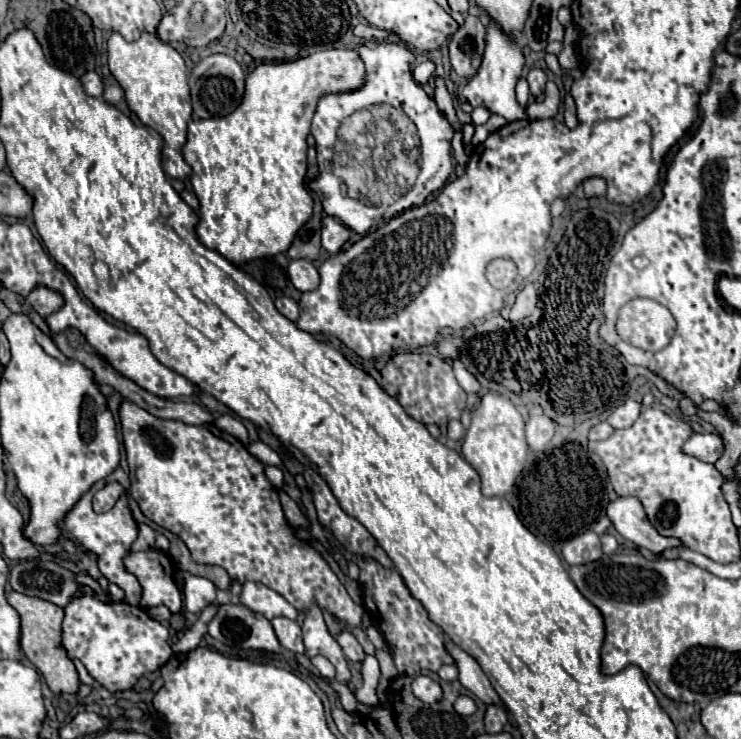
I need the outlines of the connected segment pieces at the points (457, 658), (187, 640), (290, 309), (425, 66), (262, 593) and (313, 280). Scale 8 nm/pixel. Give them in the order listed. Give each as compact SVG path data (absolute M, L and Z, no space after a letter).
M446 638L446 646L448 652L452 654L456 668L458 668L458 680L464 688L468 688L474 696L478 696L484 704L502 704L496 690L492 688L490 680L486 678L486 674L482 672L482 668L478 666L478 662L466 654L464 650L460 650L460 646L456 646L450 638Z
M212 604L212 606L208 606L202 614L200 614L200 618L188 628L188 630L184 630L184 634L182 634L182 638L172 646L172 650L178 654L178 652L190 652L190 650L194 650L198 644L200 644L200 640L202 640L202 636L206 634L206 626L208 626L208 622L212 620L212 616L216 614L216 604Z
M278 298L276 300L276 310L282 314L282 316L286 316L288 320L292 320L292 322L296 322L298 320L298 304L292 300L292 298Z
M426 60L426 62L416 64L416 66L414 66L414 78L416 78L416 82L426 84L426 82L434 76L434 70L436 70L436 66L434 66L432 60Z
M246 582L242 586L240 604L266 616L268 620L272 620L276 616L286 616L286 618L294 620L298 616L298 610L292 604L288 604L278 592L274 592L272 588L264 586L260 582Z
M292 260L288 266L288 274L292 284L300 290L300 292L308 292L308 290L316 290L316 286L320 284L320 276L318 270L312 266L312 262L308 260Z

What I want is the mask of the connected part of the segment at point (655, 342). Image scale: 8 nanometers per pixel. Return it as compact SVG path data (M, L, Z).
M634 298L618 312L618 336L642 350L662 350L672 340L676 322L668 308L650 300Z

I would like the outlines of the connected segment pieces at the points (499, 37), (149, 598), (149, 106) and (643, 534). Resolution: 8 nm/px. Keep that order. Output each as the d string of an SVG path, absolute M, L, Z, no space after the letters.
M496 22L490 24L488 32L486 32L486 50L484 50L484 58L482 58L482 66L476 72L474 78L468 80L468 84L464 86L462 94L464 98L476 108L476 106L486 106L490 108L494 114L504 116L508 122L514 120L526 120L526 110L524 106L520 106L520 102L516 102L516 82L522 76L522 68L524 68L526 60L524 60L524 52L518 46L514 34L504 32Z
M158 550L130 552L124 560L128 572L138 576L142 584L142 608L166 604L172 612L182 610L182 594L174 584L172 560Z
M144 32L136 42L124 40L120 34L108 38L108 67L118 84L124 90L130 110L142 120L142 124L154 128L164 138L162 166L170 178L186 178L192 168L182 158L182 148L186 144L186 130L190 120L190 90L186 80L184 58L156 34Z
M616 498L606 508L608 518L614 528L638 548L646 548L652 554L662 554L668 548L684 546L678 538L668 538L656 532L656 528L648 522L640 500L636 498Z

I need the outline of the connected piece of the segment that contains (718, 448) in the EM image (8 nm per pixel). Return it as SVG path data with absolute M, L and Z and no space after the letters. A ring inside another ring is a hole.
M692 434L684 444L684 452L702 462L716 464L716 460L724 454L724 442L718 434Z

